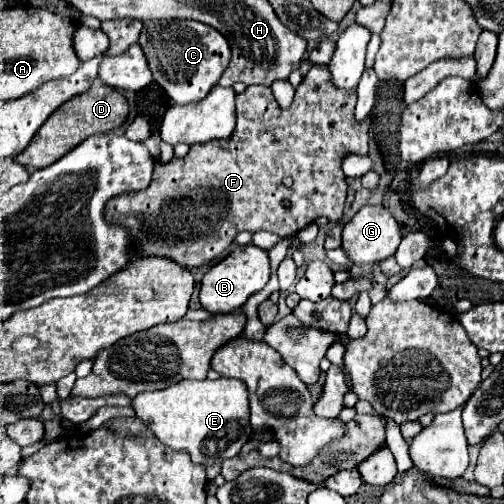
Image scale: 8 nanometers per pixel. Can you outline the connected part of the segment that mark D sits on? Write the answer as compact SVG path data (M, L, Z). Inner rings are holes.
M97 78L93 82L93 88L89 88L89 92L75 96L73 100L69 100L69 104L65 104L65 108L57 108L57 112L37 130L37 136L31 140L25 152L21 152L21 156L17 156L15 160L35 170L49 166L57 162L61 156L65 156L67 152L71 152L77 144L81 144L89 136L105 134L113 128L119 128L127 120L127 114L129 114L129 106L125 96L119 90L109 88L103 80Z

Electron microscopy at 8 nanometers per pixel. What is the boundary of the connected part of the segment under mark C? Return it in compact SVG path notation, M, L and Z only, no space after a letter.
M151 20L143 24L139 44L145 52L153 80L167 92L173 104L195 104L219 82L229 64L231 48L223 34L195 20Z

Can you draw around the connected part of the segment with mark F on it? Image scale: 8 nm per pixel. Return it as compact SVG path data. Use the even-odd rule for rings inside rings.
M313 66L307 72L287 110L279 108L269 88L247 86L247 90L239 94L239 116L233 136L209 144L195 144L185 158L173 158L167 166L157 164L153 184L147 192L133 192L133 196L117 196L109 200L105 218L109 222L125 224L129 232L137 236L137 244L145 248L145 256L171 258L189 270L221 256L243 230L267 230L279 238L291 238L319 216L329 218L329 222L339 222L347 196L347 178L341 168L343 158L349 154L369 154L371 122L369 118L357 122L355 102L357 92L337 88L331 82L327 66Z

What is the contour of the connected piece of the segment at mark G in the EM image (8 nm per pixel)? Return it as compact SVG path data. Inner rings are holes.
M365 206L343 226L343 244L341 244L341 248L345 250L347 258L355 266L363 266L363 264L379 264L385 258L393 256L397 252L399 242L401 242L399 224L389 214L389 210L383 208L383 206Z

